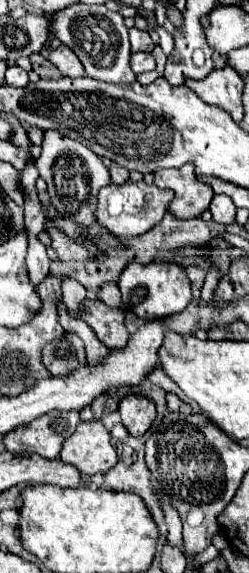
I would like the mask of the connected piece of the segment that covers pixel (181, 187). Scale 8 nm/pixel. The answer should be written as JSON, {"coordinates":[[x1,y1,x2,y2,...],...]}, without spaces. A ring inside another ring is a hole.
{"coordinates":[[186,164,180,170,162,170,154,174,154,184,158,188,174,190,174,200,170,204,170,212,180,218,198,218,204,210,208,210,210,200,214,196,212,186,206,182,198,182,194,174,194,166]]}

